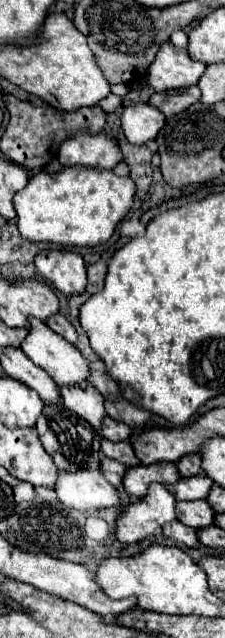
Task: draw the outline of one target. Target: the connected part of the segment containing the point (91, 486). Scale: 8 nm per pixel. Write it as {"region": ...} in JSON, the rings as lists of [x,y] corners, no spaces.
{"region":[[[59,471],[55,493],[65,507],[89,511],[119,505],[117,491],[101,471]]]}

